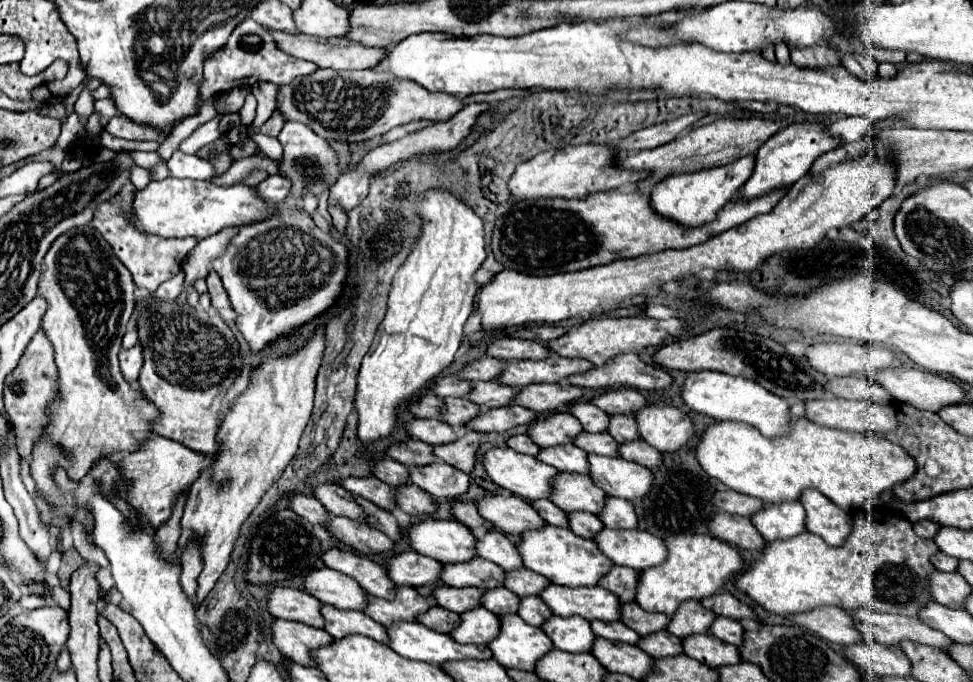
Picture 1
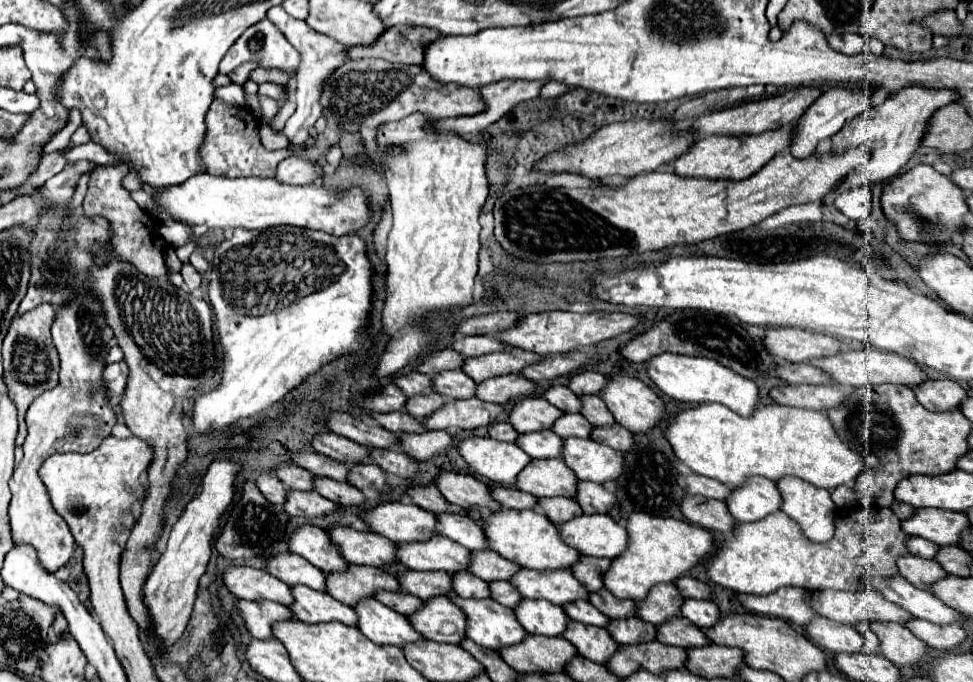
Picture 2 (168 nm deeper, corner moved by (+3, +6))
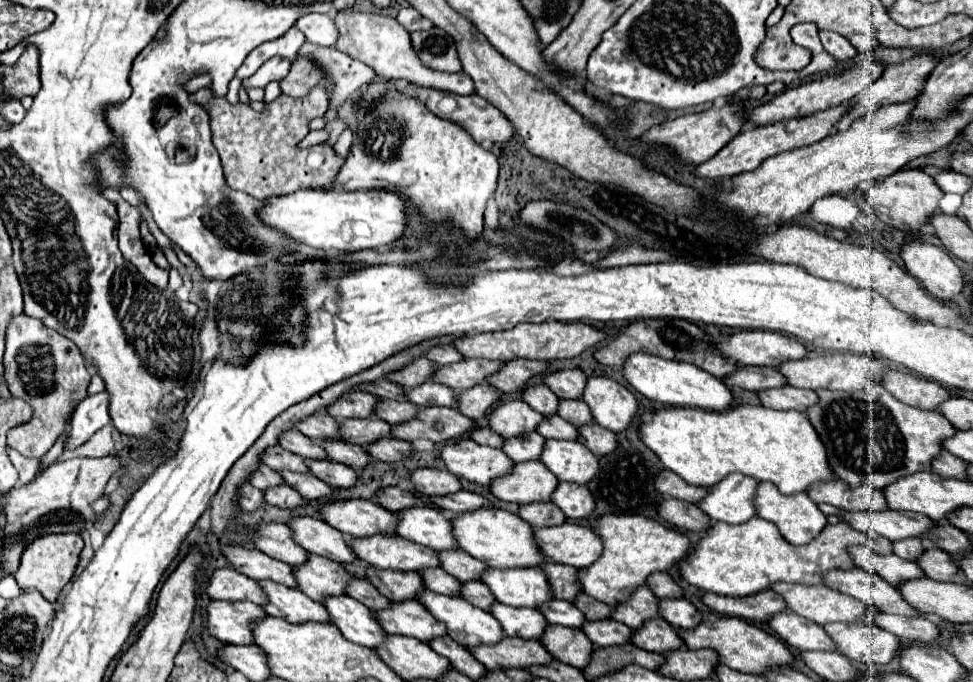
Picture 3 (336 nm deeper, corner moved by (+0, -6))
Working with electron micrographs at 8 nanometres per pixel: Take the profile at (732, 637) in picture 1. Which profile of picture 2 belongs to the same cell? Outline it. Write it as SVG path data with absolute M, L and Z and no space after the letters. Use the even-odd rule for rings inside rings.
M687 598L683 602L681 614L699 628L709 628L719 620L719 608L717 608L717 604L713 600Z

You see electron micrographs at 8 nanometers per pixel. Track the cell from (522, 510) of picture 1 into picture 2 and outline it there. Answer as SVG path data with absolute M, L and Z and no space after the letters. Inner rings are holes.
M443 470L435 478L435 486L451 504L457 504L465 510L469 510L469 508L487 510L487 512L501 510L501 504L489 496L487 486L481 480L477 480L475 476Z

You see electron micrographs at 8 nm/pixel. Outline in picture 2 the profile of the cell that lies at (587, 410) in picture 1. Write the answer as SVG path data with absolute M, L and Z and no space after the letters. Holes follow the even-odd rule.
M549 386L541 392L541 396L563 412L577 412L581 408L579 398L567 386Z

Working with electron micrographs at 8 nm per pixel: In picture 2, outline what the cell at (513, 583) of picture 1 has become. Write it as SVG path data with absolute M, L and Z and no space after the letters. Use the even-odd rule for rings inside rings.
M477 550L471 554L473 554L473 564L469 562L469 572L475 574L477 578L483 578L485 582L509 580L519 568L515 566L515 562L509 562L491 550Z

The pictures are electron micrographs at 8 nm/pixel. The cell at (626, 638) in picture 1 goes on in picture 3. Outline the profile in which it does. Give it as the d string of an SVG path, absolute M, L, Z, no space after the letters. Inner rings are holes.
M556 600L556 602L548 602L548 606L544 606L544 610L540 610L550 624L560 624L560 626L568 626L568 628L582 628L586 622L586 616L572 604L566 600Z

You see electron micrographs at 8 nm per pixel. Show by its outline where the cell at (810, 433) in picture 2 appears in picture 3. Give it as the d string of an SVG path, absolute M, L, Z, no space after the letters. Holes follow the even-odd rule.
M734 406L730 412L708 412L700 408L666 408L658 410L652 422L640 424L642 440L648 448L652 448L662 464L684 478L688 484L694 486L716 486L728 474L740 472L744 476L752 476L758 482L774 482L782 494L800 494L806 492L816 482L832 482L836 480L828 458L826 448L810 424L808 416L802 412L778 412L764 406Z

